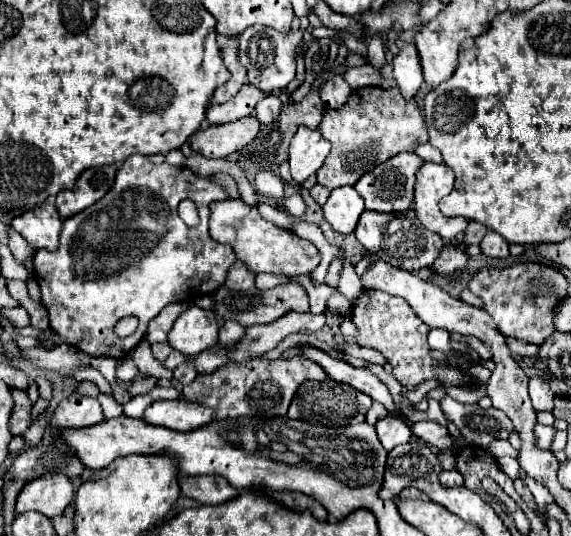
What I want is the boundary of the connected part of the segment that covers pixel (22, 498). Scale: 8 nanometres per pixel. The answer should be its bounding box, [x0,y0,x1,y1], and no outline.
[16,474,76,518]

